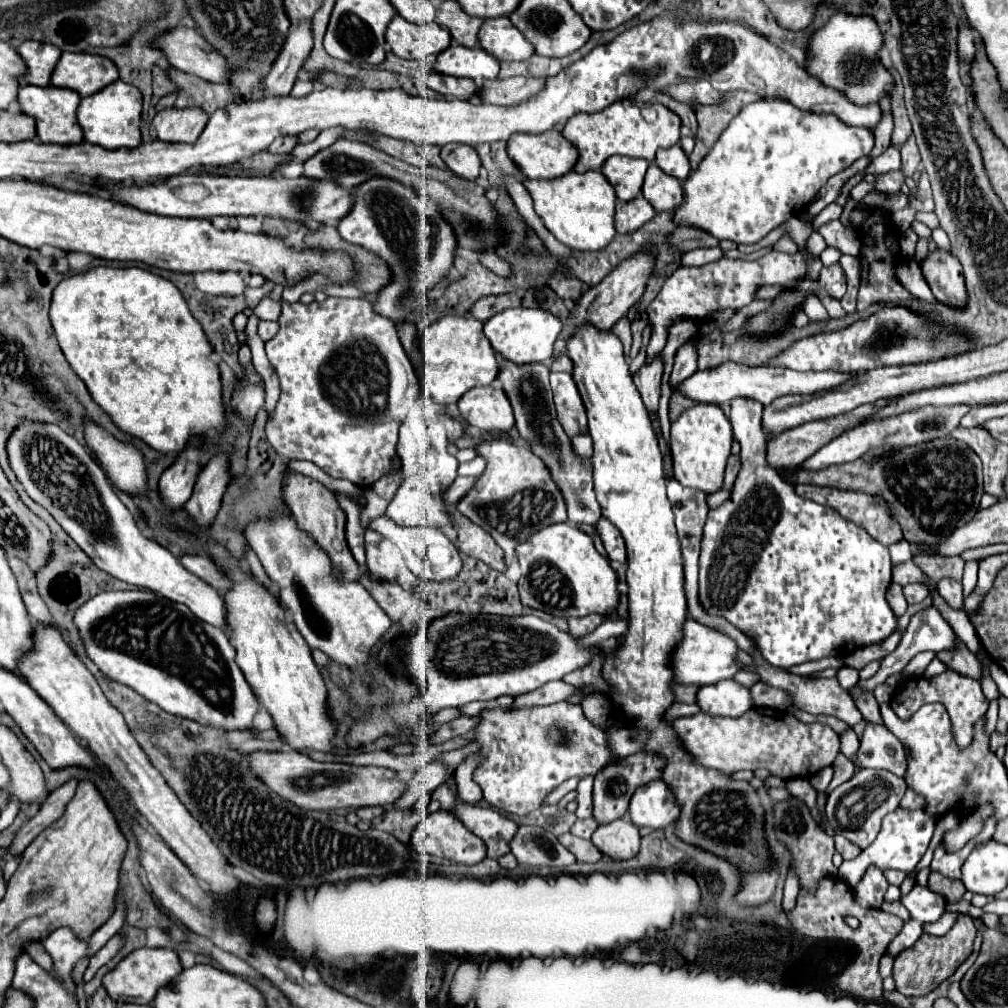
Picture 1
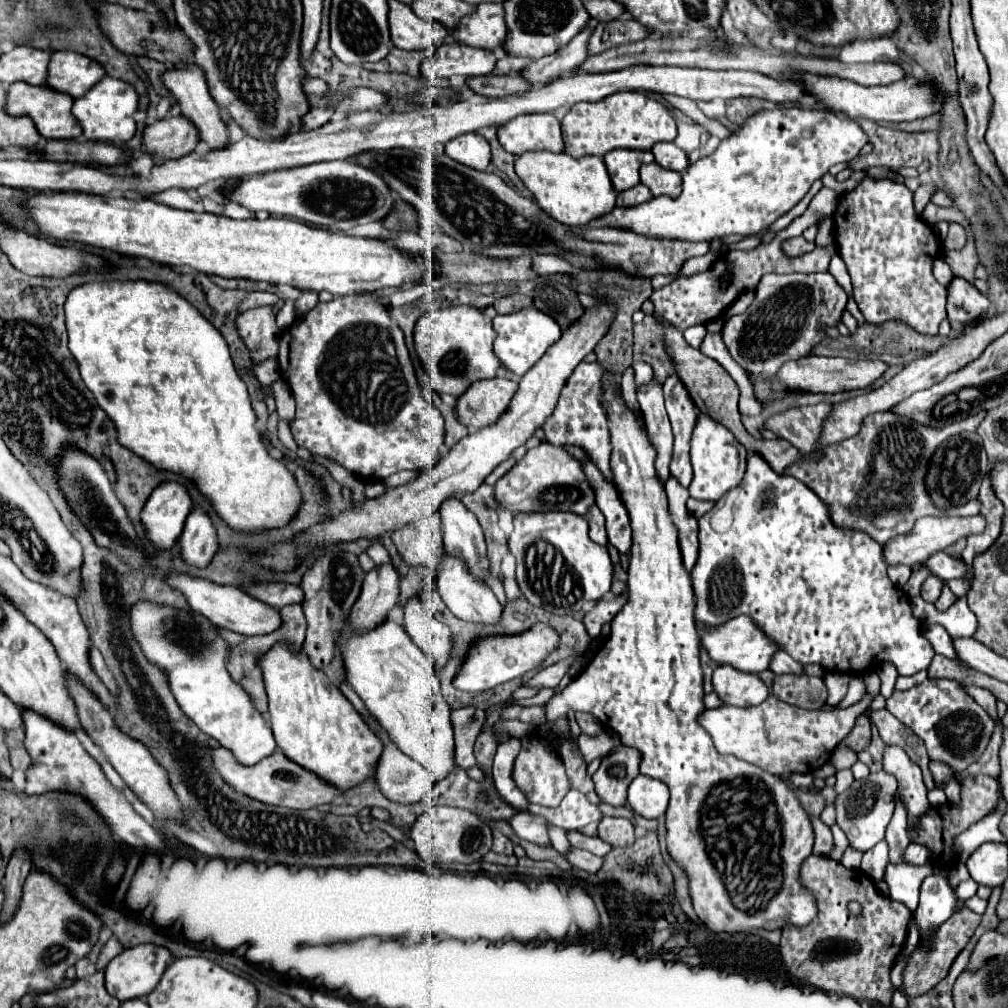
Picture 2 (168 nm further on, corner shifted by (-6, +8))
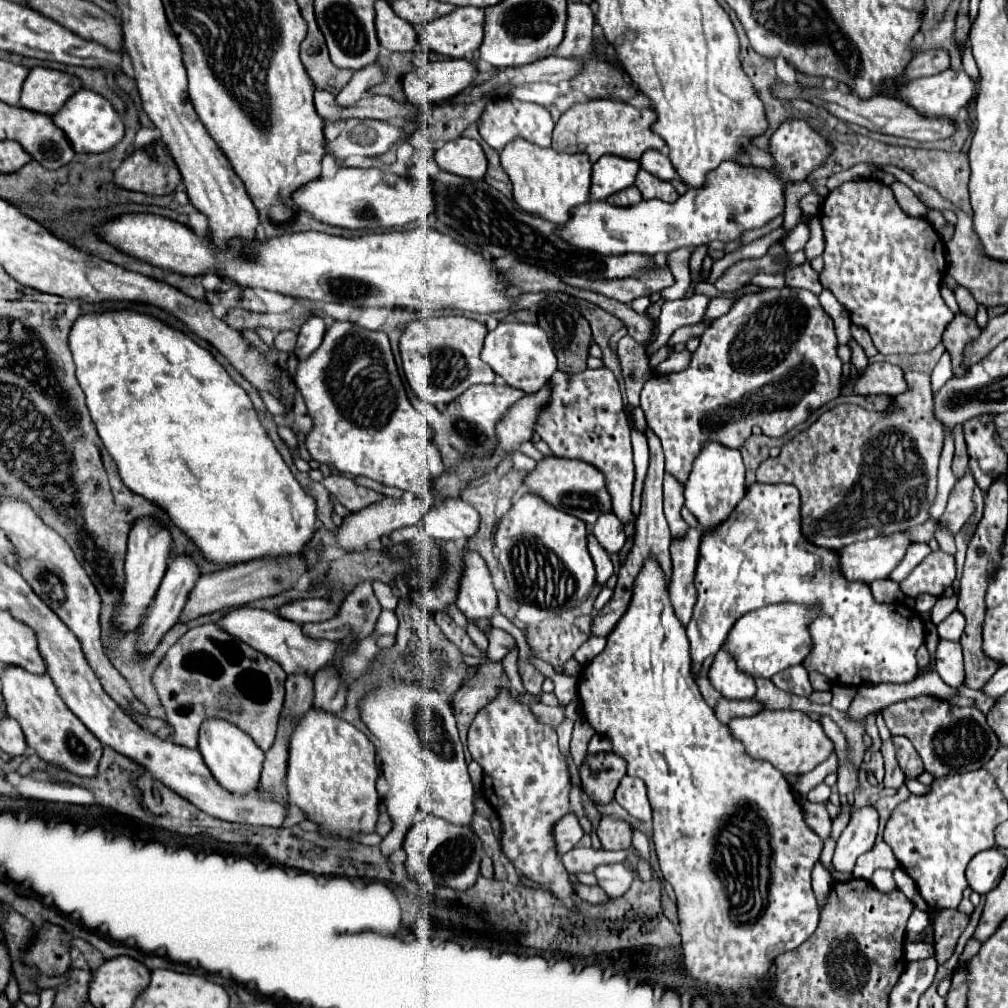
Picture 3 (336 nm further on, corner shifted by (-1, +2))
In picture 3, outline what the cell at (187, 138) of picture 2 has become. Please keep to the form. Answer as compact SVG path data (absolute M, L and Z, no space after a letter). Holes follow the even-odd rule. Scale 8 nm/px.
M156 141L158 159L150 159L144 151L136 149L114 171L114 185L140 191L146 195L168 195L180 185L180 173L174 159L168 155L162 141Z

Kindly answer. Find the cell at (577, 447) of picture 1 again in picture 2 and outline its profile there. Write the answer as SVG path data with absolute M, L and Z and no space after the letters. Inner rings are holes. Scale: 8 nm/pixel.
M565 445L565 449L573 457L579 457L583 461L583 471L587 473L587 479L591 481L591 487L595 489L597 507L605 515L605 527L607 527L607 539L609 539L609 543L619 553L627 553L629 547L631 547L629 515L627 515L625 505L621 503L619 495L617 495L615 485L611 481L607 481L603 477L603 473L599 473L599 469L595 469L595 465L591 465L591 461L587 461L587 455L583 453L583 449L575 449L575 445Z

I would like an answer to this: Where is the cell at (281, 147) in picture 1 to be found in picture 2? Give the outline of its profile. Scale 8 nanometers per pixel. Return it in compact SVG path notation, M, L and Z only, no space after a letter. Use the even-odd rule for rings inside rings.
M317 107L317 109L311 109L307 115L301 117L299 121L299 129L301 131L307 131L307 129L317 129L321 125L325 125L333 115L333 109L331 107Z

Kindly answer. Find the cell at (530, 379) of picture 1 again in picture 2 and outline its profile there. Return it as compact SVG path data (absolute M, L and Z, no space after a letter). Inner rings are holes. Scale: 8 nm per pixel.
M591 505L591 509L587 511L585 515L587 523L589 523L589 533L591 533L591 539L599 545L607 545L607 533L605 533L605 517L603 513L599 511L597 505Z

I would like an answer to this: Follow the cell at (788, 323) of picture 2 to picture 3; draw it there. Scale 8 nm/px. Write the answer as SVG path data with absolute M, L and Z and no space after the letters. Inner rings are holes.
M792 287L764 289L762 293L744 295L744 297L736 299L726 315L714 319L704 329L704 333L700 335L700 347L692 353L692 361L690 361L690 365L684 371L680 371L680 373L668 373L668 375L652 375L644 383L644 389L640 393L640 407L646 413L648 427L652 429L652 433L656 433L656 437L662 443L664 457L666 457L666 471L670 475L674 475L680 481L680 485L684 485L688 481L688 475L690 475L694 459L698 457L698 453L702 451L702 447L706 443L722 443L728 449L742 449L746 439L752 435L752 427L754 425L758 425L762 429L762 433L768 435L768 437L782 437L790 429L794 429L796 425L802 425L816 409L820 409L822 405L826 405L828 401L832 401L832 399L836 399L840 395L842 361L836 355L836 349L838 349L838 341L836 341L836 333L834 333L834 323L828 317L828 313L822 309L822 305L818 303L818 297L812 295L810 291L806 291L806 289L792 289Z

